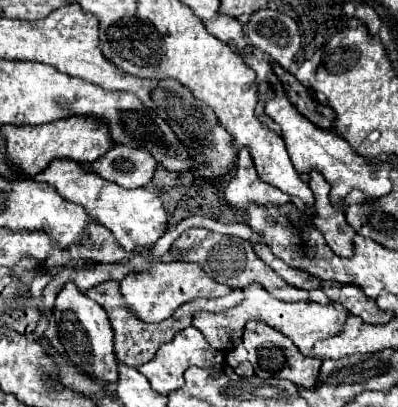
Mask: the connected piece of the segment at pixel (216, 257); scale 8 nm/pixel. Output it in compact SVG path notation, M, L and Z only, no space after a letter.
M191 228L191 230L185 230L173 242L173 248L181 250L185 254L187 262L197 262L213 280L217 280L221 284L227 284L231 288L243 288L243 286L249 286L249 284L257 282L265 290L269 290L273 296L277 296L283 301L296 302L303 300L303 302L309 302L309 291L283 282L281 277L273 272L265 262L261 262L255 256L249 240L235 238L235 236L223 236L223 234L217 234L217 232L211 232L211 230L203 230L203 228Z

